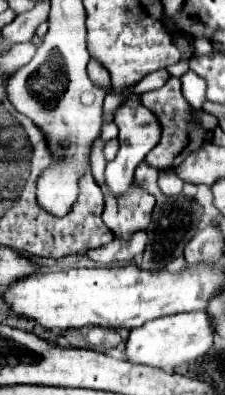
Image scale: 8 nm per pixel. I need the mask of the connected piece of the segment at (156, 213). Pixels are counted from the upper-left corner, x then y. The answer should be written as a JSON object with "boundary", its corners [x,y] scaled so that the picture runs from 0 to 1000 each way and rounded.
{"boundary":[[[627,410],[600,430],[600,451],[609,461],[644,476],[662,476],[662,486],[698,501],[698,516],[680,527],[680,542],[671,542],[671,567],[653,572],[653,592],[662,592],[662,613],[653,613],[653,628],[636,638],[636,663],[644,668],[689,668],[689,663],[751,663],[787,648],[813,643],[813,628],[822,618],[858,603],[858,592],[876,592],[884,582],[884,562],[902,552],[902,522],[858,506],[858,501],[822,501],[813,491],[796,496],[733,496],[707,471],[698,471],[698,425],[671,425],[653,410]]]}

